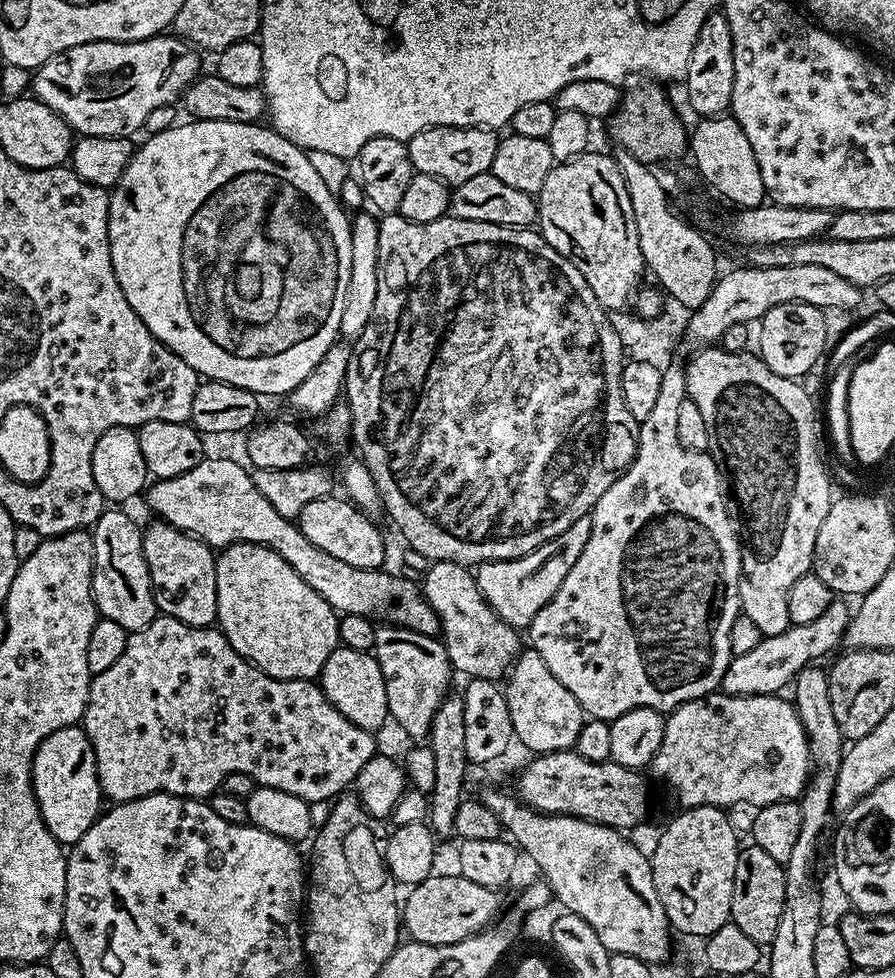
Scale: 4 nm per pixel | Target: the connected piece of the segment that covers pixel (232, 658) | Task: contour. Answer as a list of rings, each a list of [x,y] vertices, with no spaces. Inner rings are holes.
[[[160,614],[155,620],[149,622],[142,630],[131,633],[126,642],[126,650],[110,670],[102,670],[91,677],[88,685],[88,705],[84,711],[82,721],[84,733],[90,738],[94,758],[96,759],[96,773],[100,783],[101,793],[108,796],[112,802],[137,800],[150,794],[165,792],[171,796],[187,796],[189,800],[204,800],[221,791],[224,779],[230,774],[250,774],[261,788],[282,790],[286,794],[294,794],[298,798],[315,802],[315,800],[328,800],[341,795],[347,786],[355,785],[356,776],[370,762],[370,758],[377,755],[377,737],[373,733],[362,730],[362,726],[354,726],[333,704],[326,698],[319,683],[310,680],[275,680],[265,672],[239,656],[230,646],[223,632],[215,627],[189,628],[188,625],[178,622],[178,618]]]

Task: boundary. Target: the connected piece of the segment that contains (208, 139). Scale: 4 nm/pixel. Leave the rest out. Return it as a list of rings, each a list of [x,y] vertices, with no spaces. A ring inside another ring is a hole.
[[[189,119],[187,123],[177,122],[166,130],[151,133],[147,137],[148,141],[141,148],[139,145],[133,151],[126,170],[120,175],[120,180],[116,183],[116,187],[111,189],[108,202],[108,237],[110,238],[110,258],[114,266],[114,274],[122,286],[122,294],[126,294],[126,302],[130,302],[130,306],[134,306],[134,314],[138,314],[138,318],[142,318],[146,322],[148,329],[170,351],[181,356],[201,377],[209,380],[221,380],[234,386],[242,386],[246,390],[255,392],[264,398],[280,395],[280,397],[283,397],[285,394],[295,390],[302,382],[302,378],[306,378],[310,374],[310,370],[314,370],[314,366],[318,366],[318,362],[322,362],[322,354],[326,354],[326,350],[330,350],[330,346],[337,343],[340,336],[342,306],[346,302],[346,286],[350,282],[350,230],[352,225],[349,213],[342,207],[337,193],[333,189],[332,192],[328,189],[328,184],[320,177],[319,170],[308,161],[311,160],[309,153],[299,148],[297,144],[289,142],[286,137],[279,136],[271,127],[265,126],[260,122],[247,124],[246,122],[210,122],[209,120]]]

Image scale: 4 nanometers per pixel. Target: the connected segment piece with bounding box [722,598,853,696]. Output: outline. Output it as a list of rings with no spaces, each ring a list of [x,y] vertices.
[[[833,599],[822,618],[791,625],[782,634],[763,637],[754,650],[733,656],[722,681],[723,691],[730,696],[771,696],[783,693],[783,688],[787,689],[803,668],[819,661],[819,656],[832,651],[835,653],[841,647],[853,613],[853,609],[843,603],[847,604],[843,599]]]

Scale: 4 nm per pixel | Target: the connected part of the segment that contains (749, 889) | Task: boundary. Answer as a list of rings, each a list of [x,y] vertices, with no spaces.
[[[749,843],[740,848],[738,862],[734,866],[734,890],[730,898],[731,923],[754,938],[754,942],[761,946],[768,946],[774,939],[778,924],[782,922],[783,906],[786,902],[786,882],[784,881],[785,865],[774,862],[766,850],[756,844]]]

